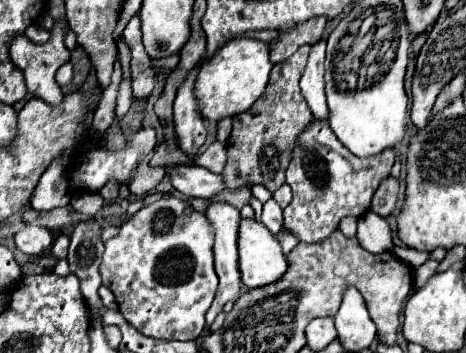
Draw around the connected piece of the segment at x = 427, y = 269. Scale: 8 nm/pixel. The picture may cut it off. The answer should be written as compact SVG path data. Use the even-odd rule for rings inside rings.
M431 259L431 261L427 261L425 265L417 267L417 269L413 271L413 283L415 283L417 287L421 287L421 285L423 285L423 283L425 283L425 281L427 281L427 279L429 279L433 273L435 273L437 265L439 265L439 263Z

